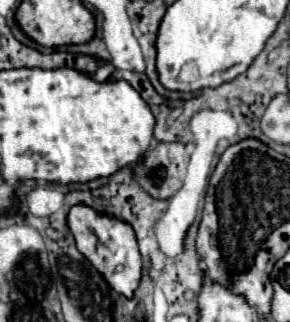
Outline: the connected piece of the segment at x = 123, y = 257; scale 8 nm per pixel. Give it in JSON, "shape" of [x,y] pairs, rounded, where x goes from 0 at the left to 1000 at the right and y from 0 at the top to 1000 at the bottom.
{"shape":[[[290,630],[248,637],[234,661],[234,705],[262,742],[269,780],[324,823],[324,835],[366,866],[366,879],[434,929],[462,922],[462,904],[483,885],[490,860],[490,798],[476,780],[469,730],[448,693],[414,686],[400,674],[379,674],[366,661],[345,661]]]}

